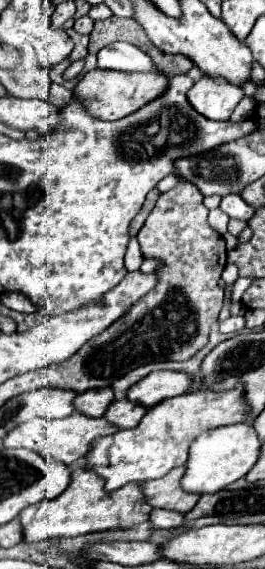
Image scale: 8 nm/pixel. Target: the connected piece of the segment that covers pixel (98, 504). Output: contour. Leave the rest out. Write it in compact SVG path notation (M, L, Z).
M77 467L71 473L69 487L51 501L39 501L21 511L19 521L23 525L25 541L43 541L53 537L79 537L93 531L105 531L111 527L131 527L149 519L151 505L145 501L139 483L129 483L113 493L105 493L105 481L91 469Z

